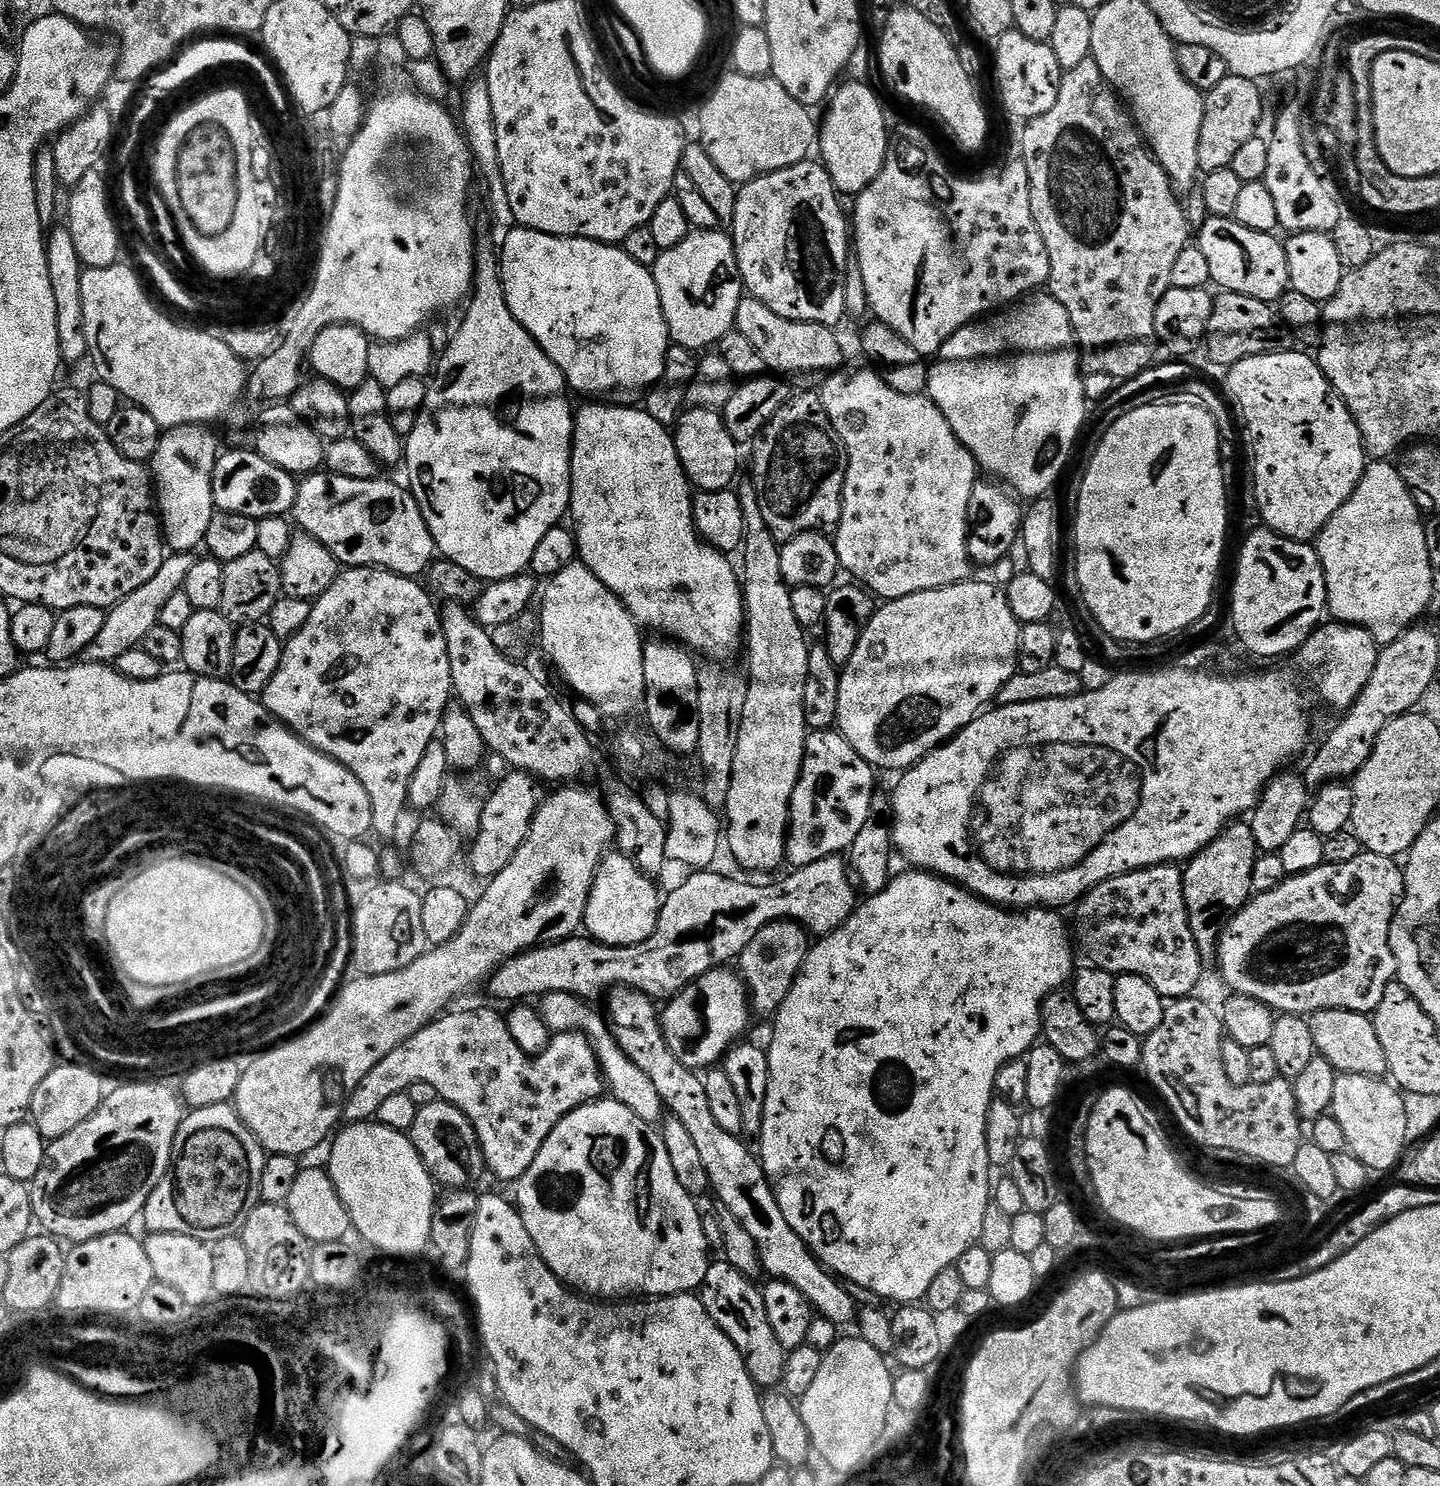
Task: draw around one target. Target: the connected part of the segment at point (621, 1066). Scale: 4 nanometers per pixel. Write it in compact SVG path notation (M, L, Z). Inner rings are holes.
M552 992L549 996L543 997L539 1009L544 1016L546 1026L553 1033L583 1032L588 1037L596 1052L600 1068L604 1072L604 1083L611 1099L630 1106L630 1110L634 1110L634 1114L638 1114L638 1118L642 1118L642 1122L653 1126L659 1125L662 1120L662 1115L660 1116L662 1105L658 1090L654 1090L650 1078L646 1078L646 1074L642 1074L642 1070L638 1070L638 1066L634 1066L634 1062L630 1062L630 1058L626 1058L626 1054L618 1046L618 1042L614 1042L612 1031L608 1029L607 1019L601 1013L599 1016L592 1008L584 1008L584 1004L585 1001L581 997Z

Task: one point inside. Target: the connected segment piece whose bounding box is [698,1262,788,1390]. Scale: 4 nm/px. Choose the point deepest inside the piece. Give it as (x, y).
(738, 1308)

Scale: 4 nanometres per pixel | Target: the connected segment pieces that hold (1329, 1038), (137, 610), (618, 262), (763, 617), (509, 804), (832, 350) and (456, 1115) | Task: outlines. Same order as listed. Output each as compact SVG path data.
M1331 1008L1330 1010L1318 1010L1307 1017L1310 1026L1310 1035L1314 1038L1314 1046L1317 1053L1330 1062L1330 1066L1336 1068L1340 1074L1362 1074L1363 1076L1378 1076L1381 1078L1388 1076L1388 1063L1386 1053L1382 1050L1382 1042L1378 1042L1376 1025L1365 1013L1351 1012L1341 1008Z
M193 553L167 555L161 569L154 574L153 578L150 578L141 589L134 590L133 594L128 594L122 602L107 611L102 629L90 642L90 646L83 652L81 659L89 664L112 664L119 655L139 647L150 628L159 625L162 607L166 606L167 599L183 589L186 575L190 574L190 569L194 566L196 559Z
M513 226L503 233L504 245L499 245L498 259L500 261L500 277L506 294L506 302L510 306L510 314L518 318L518 322L536 339L538 346L562 370L564 381L568 383L573 393L581 392L584 398L620 398L616 396L628 396L631 392L647 393L662 378L662 370L666 366L666 354L670 347L670 337L666 318L662 310L662 302L658 298L658 286L652 276L652 268L639 265L624 252L623 247L615 244L603 244L601 240L587 240L581 236L551 236L542 234L538 230L530 230Z
M744 480L740 486L737 485L736 493L742 507L744 543L741 547L740 558L740 577L741 588L744 591L744 627L746 629L746 652L748 648L748 668L746 667L746 675L748 677L748 689L746 690L746 706L742 710L742 726L738 730L738 750L734 750L734 774L730 778L730 790L728 797L722 809L723 819L726 821L726 848L732 851L732 856L745 868L748 872L772 872L781 863L786 860L786 849L788 846L788 811L790 810L790 802L794 794L794 786L800 777L802 770L802 762L804 761L804 747L808 741L808 733L810 731L806 716L802 714L802 698L806 691L806 674L810 670L810 658L808 650L810 640L807 640L806 629L798 622L798 618L794 618L794 609L790 603L790 594L792 589L782 578L781 554L779 541L770 534L769 527L766 526L766 520L762 517L761 506L757 500L756 487L751 481Z
M512 770L509 773L509 776L501 778L500 785L489 794L488 800L486 796L483 801L480 828L470 840L472 849L468 852L468 864L481 882L487 882L493 876L497 876L508 865L510 858L514 858L542 801L541 785L529 773L519 770Z
M745 298L740 301L738 306L738 314L736 315L736 326L735 331L742 334L743 337L750 342L750 345L754 346L754 350L758 352L759 357L762 358L762 362L765 363L767 371L772 374L779 374L781 377L789 378L788 376L820 376L823 377L825 374L831 374L841 367L844 352L840 349L840 340L835 336L833 329L827 324L811 324L810 322L794 322L790 318L782 318L778 314L774 314L774 310L770 310L770 306L762 306L762 302L753 300L751 298Z
M439 1099L430 1106L422 1106L418 1110L418 1118L414 1118L410 1139L433 1181L445 1189L467 1188L473 1183L471 1180L485 1175L484 1155L474 1126L466 1114L456 1106L450 1106L450 1102Z

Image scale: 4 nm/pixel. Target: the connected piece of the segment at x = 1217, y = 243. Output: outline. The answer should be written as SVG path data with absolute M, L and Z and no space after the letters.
M1208 216L1205 221L1196 246L1209 260L1212 284L1221 291L1245 294L1259 301L1279 301L1290 286L1283 241L1273 233L1250 230L1233 217Z

